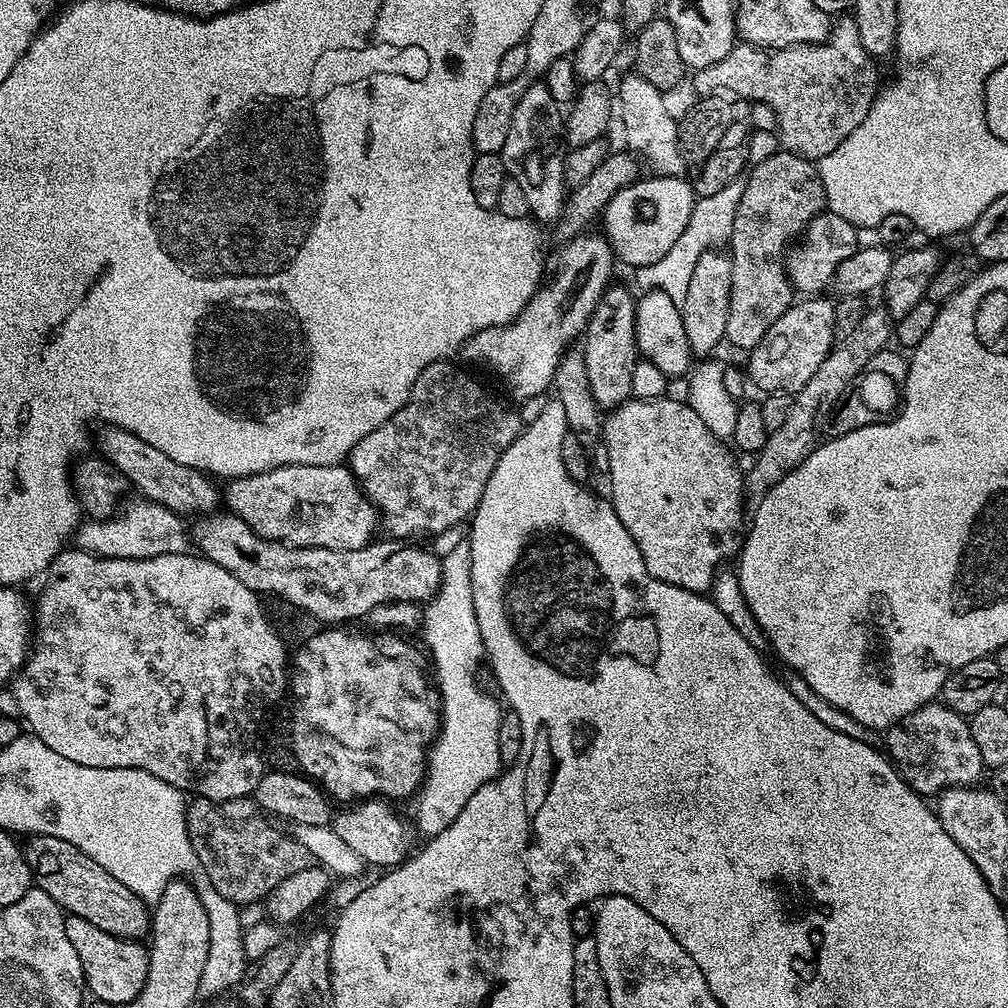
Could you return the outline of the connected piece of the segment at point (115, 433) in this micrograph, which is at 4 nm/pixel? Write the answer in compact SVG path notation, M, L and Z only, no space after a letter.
M104 424L94 432L94 440L100 443L98 449L99 455L108 463L113 464L122 475L124 475L133 489L136 488L141 497L145 500L154 500L156 503L166 506L170 511L179 514L181 517L196 516L199 512L208 512L216 504L216 492L212 489L213 481L209 479L205 473L199 472L197 468L190 466L182 466L182 462L174 462L174 458L170 458L162 450L158 450L158 446L152 446L150 442L142 442L142 438L138 438L138 434L134 434L120 428L117 424Z

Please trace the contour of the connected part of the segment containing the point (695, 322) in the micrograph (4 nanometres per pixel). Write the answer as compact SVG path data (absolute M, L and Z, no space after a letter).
M708 251L699 258L694 274L690 277L686 300L680 305L682 326L686 330L686 342L690 342L693 357L708 358L719 344L725 343L726 314L730 310L730 278L732 257L727 251Z

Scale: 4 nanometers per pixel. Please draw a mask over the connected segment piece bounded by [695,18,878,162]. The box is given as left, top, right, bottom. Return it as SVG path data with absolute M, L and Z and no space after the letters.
M855 19L837 20L821 44L771 49L737 43L722 62L695 73L696 88L700 94L731 94L749 102L766 102L776 115L779 143L787 151L819 162L866 118L878 91L877 61L862 46Z

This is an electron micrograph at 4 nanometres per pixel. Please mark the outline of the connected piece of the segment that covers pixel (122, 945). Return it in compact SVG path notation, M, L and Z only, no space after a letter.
M77 916L65 919L64 924L66 938L81 958L84 982L91 995L93 992L104 1004L122 1006L139 994L148 977L148 956L140 956L145 948L143 943L106 934L106 930L98 930L98 926L90 926L90 922Z

